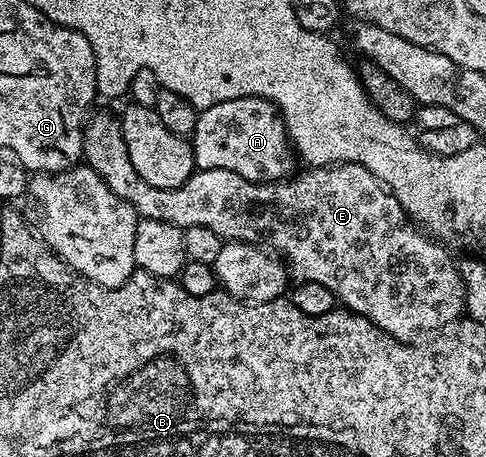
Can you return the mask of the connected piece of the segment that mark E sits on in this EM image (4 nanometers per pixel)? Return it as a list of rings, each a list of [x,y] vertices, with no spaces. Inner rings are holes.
[[[95,111],[87,119],[82,129],[82,156],[84,157],[85,167],[96,170],[96,174],[100,174],[100,178],[106,183],[108,190],[112,190],[112,194],[116,194],[121,200],[131,204],[137,210],[141,219],[163,220],[183,230],[192,226],[208,226],[208,230],[212,230],[212,234],[216,234],[223,242],[269,246],[275,253],[284,257],[285,263],[288,265],[295,281],[307,280],[308,282],[317,282],[320,286],[328,286],[328,290],[332,290],[335,301],[339,305],[344,306],[345,311],[354,312],[358,316],[368,318],[368,322],[372,322],[380,331],[387,332],[392,338],[403,342],[417,341],[414,339],[421,332],[434,332],[437,328],[444,327],[445,324],[452,323],[451,325],[453,325],[459,319],[457,316],[463,315],[466,306],[465,286],[462,285],[459,265],[456,263],[455,258],[453,260],[450,257],[452,255],[451,249],[447,245],[431,238],[421,228],[417,227],[414,221],[407,217],[405,210],[400,206],[400,202],[396,202],[394,195],[386,188],[383,188],[382,183],[371,172],[364,170],[364,166],[359,164],[331,164],[324,168],[302,170],[306,172],[300,173],[301,171],[299,171],[285,180],[272,180],[268,184],[258,184],[255,180],[240,178],[240,174],[236,174],[232,170],[213,168],[212,170],[195,170],[179,188],[157,188],[156,186],[148,186],[148,182],[144,182],[140,178],[140,174],[136,174],[136,169],[132,167],[132,158],[128,158],[128,146],[124,146],[121,119],[115,113],[113,116],[110,112],[97,112]]]

